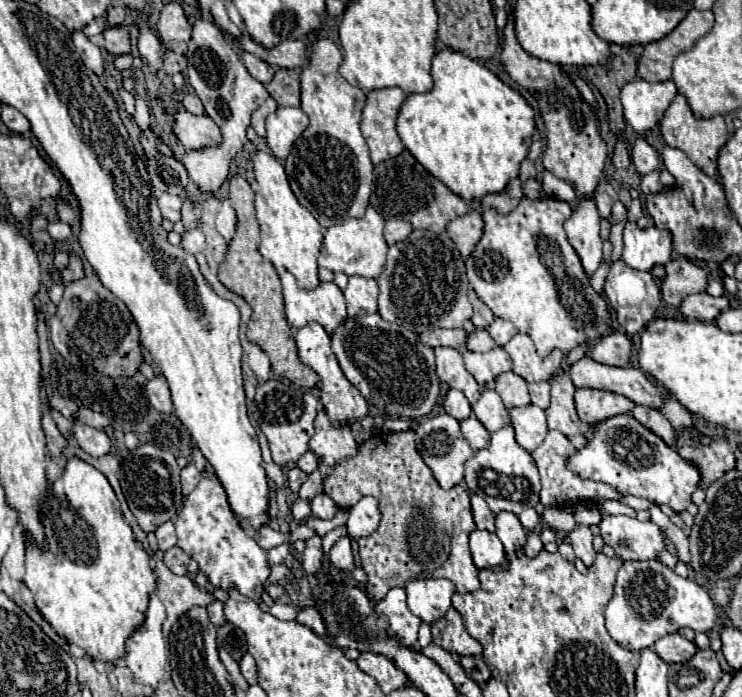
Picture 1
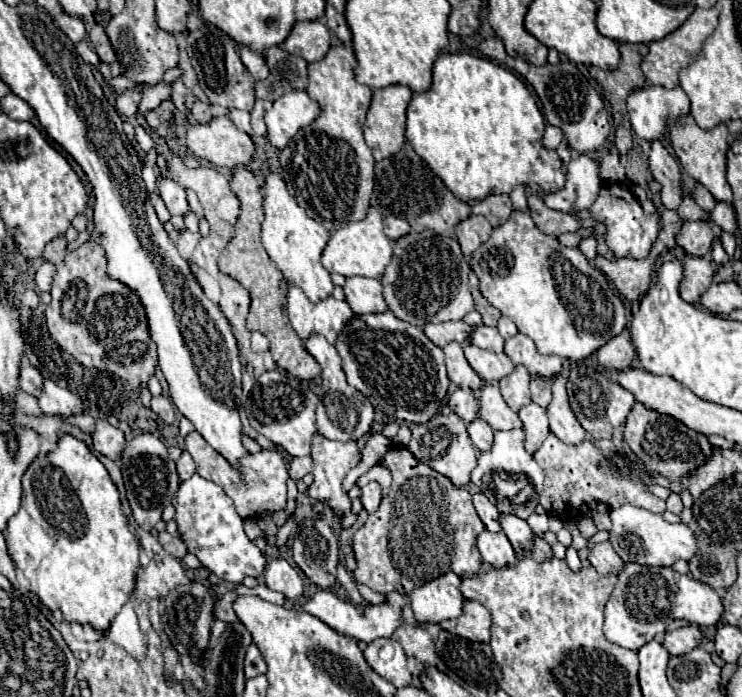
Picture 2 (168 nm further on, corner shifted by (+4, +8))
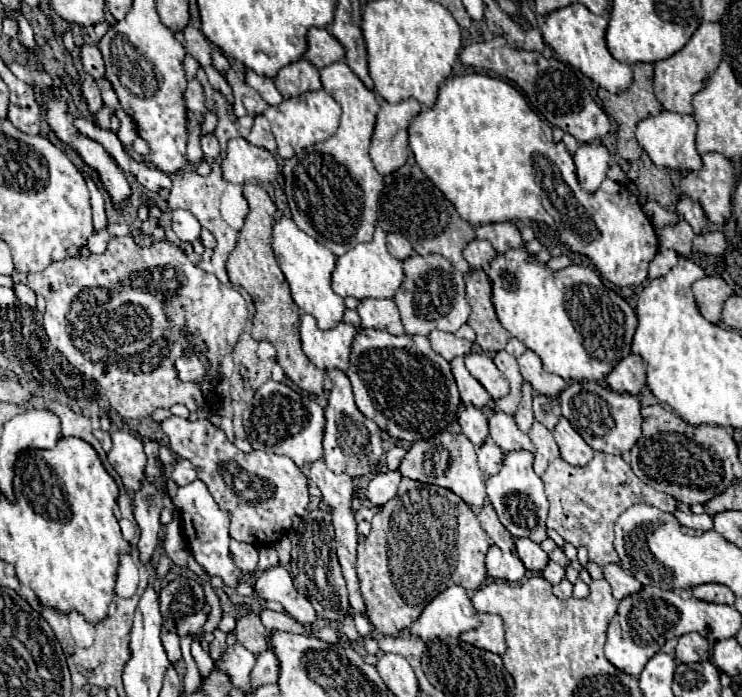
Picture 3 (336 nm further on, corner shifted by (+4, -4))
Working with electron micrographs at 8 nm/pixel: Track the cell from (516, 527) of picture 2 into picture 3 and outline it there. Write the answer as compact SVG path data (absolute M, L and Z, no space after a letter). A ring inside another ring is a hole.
M516 538L516 550L520 560L524 562L524 566L532 572L532 574L540 574L542 568L548 564L548 554L540 548L540 544L532 542L530 538Z

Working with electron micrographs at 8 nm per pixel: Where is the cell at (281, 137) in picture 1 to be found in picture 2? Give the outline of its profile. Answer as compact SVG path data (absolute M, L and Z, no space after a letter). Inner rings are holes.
M292 90L280 96L264 116L268 126L268 134L266 134L268 142L274 148L282 150L288 144L288 140L300 128L312 124L318 114L320 114L318 104L310 100L304 90Z

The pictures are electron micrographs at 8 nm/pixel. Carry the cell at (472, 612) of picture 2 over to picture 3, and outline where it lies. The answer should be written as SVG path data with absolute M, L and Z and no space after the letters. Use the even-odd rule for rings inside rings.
M480 614L480 628L464 632L460 640L484 648L494 654L504 654L506 652L506 638L504 638L504 624L498 614Z

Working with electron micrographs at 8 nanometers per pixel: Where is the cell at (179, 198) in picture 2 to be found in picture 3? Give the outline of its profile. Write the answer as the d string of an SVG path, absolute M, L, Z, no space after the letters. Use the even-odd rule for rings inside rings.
M174 210L172 212L172 228L176 236L184 242L194 242L200 238L200 222L188 210Z

